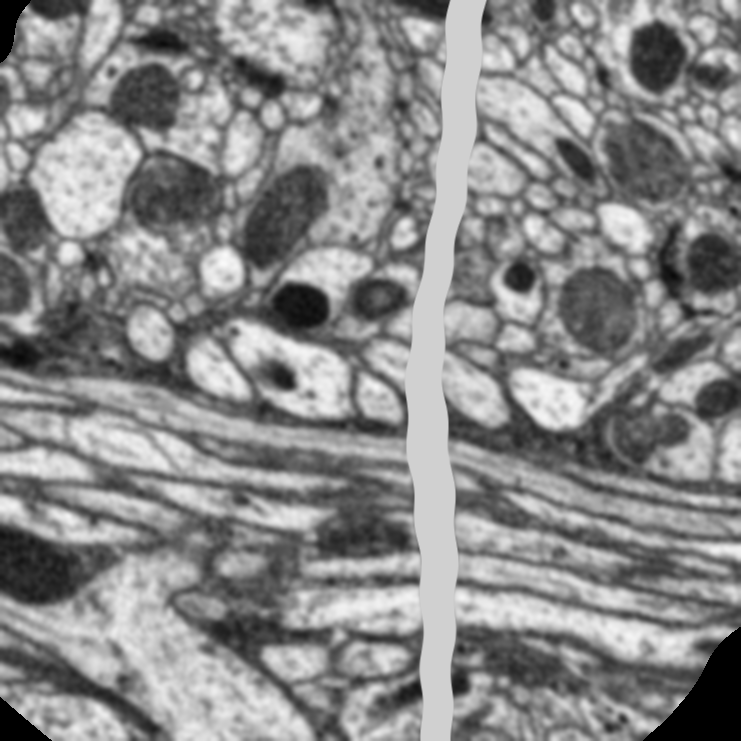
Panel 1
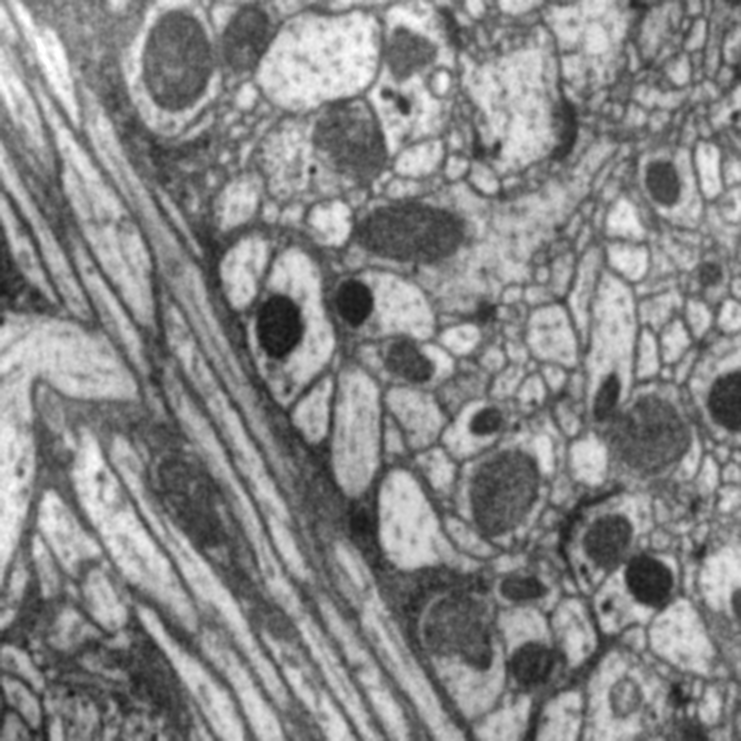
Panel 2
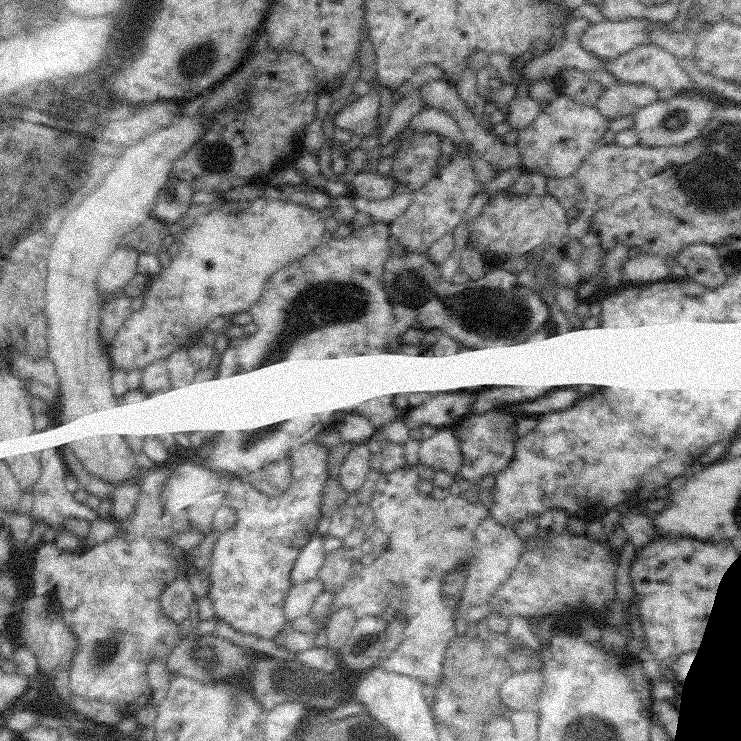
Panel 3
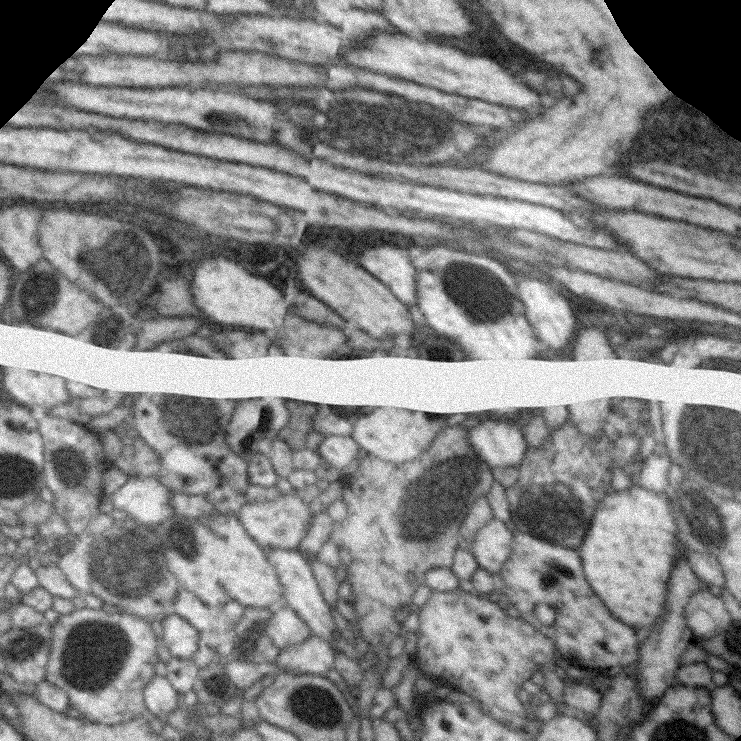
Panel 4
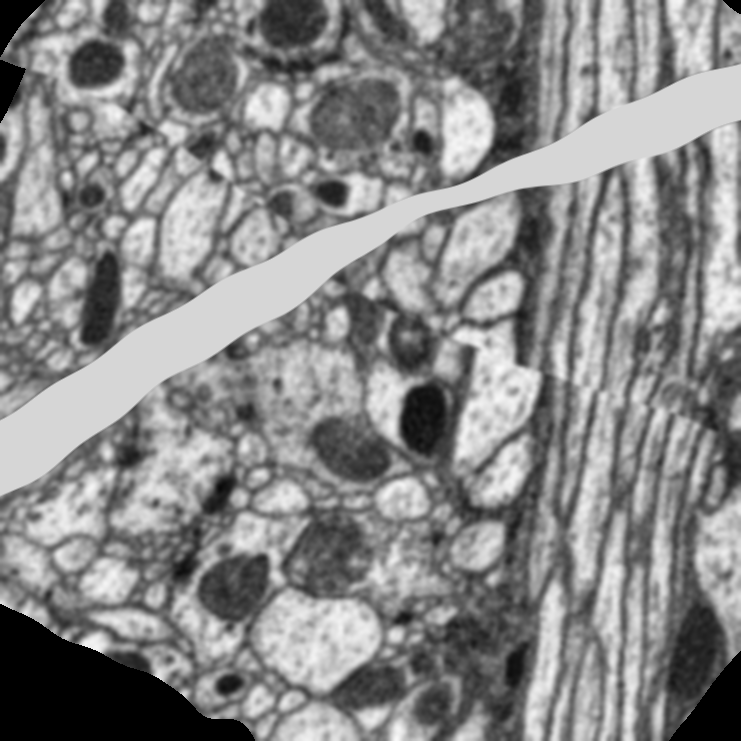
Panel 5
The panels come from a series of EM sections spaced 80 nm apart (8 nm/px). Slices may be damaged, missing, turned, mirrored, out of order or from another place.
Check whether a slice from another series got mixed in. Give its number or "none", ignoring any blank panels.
3

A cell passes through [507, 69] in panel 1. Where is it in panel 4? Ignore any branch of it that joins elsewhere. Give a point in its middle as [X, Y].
[286, 630]

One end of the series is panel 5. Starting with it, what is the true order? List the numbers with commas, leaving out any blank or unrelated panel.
5, 1, 2, 4

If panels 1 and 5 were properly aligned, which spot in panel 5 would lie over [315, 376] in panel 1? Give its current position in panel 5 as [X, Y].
[492, 388]

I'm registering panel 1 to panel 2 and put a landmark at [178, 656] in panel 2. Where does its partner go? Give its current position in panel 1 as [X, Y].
[512, 637]

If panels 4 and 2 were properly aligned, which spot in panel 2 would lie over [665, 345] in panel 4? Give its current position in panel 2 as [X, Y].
[181, 154]

